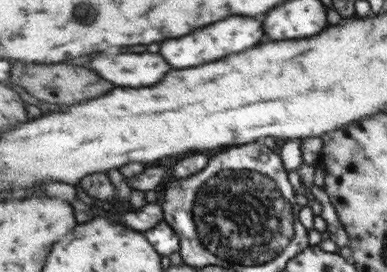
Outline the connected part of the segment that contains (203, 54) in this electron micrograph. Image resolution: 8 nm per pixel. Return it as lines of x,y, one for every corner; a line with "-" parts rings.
232,17
232,19
222,19
220,23
212,23
208,27
202,27
200,31
194,31
192,35
184,35
180,39
170,39
160,43
160,55
162,59
172,67
172,69
184,69
184,67
194,67
202,65
220,57
226,57
230,53
244,51
252,45
258,43
258,35
262,37
262,29
258,27
260,23
252,17

